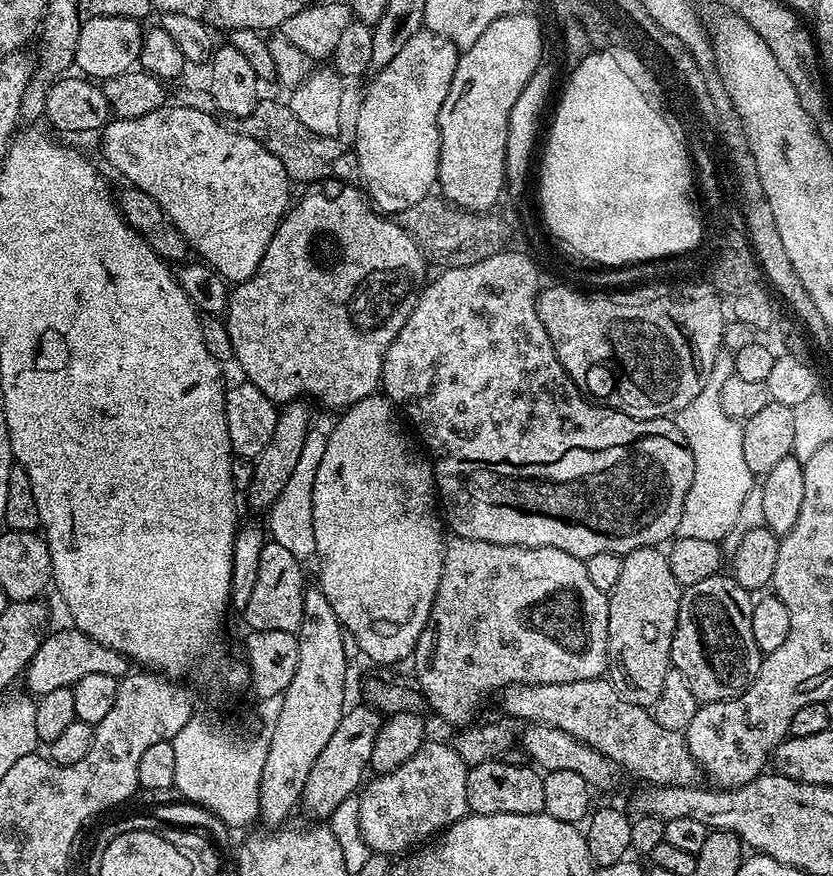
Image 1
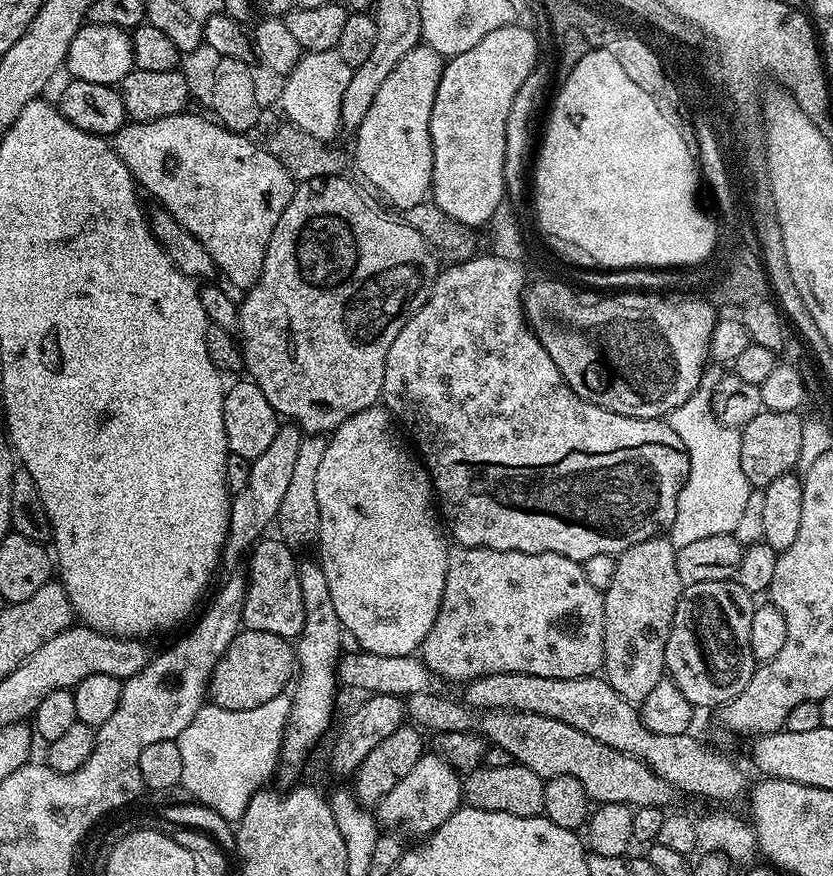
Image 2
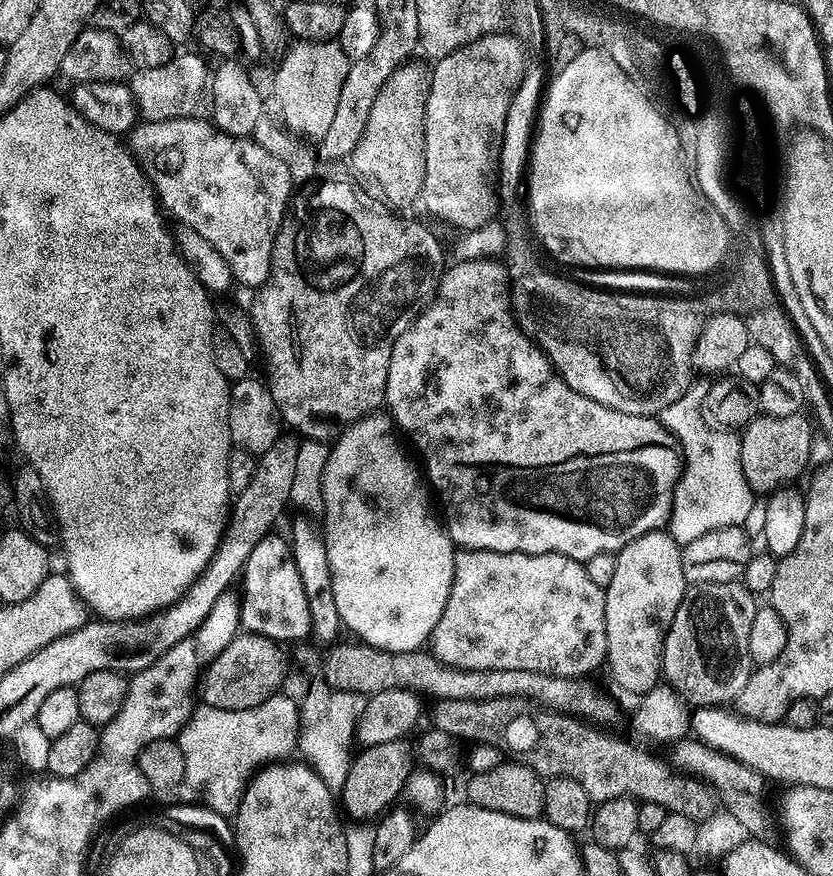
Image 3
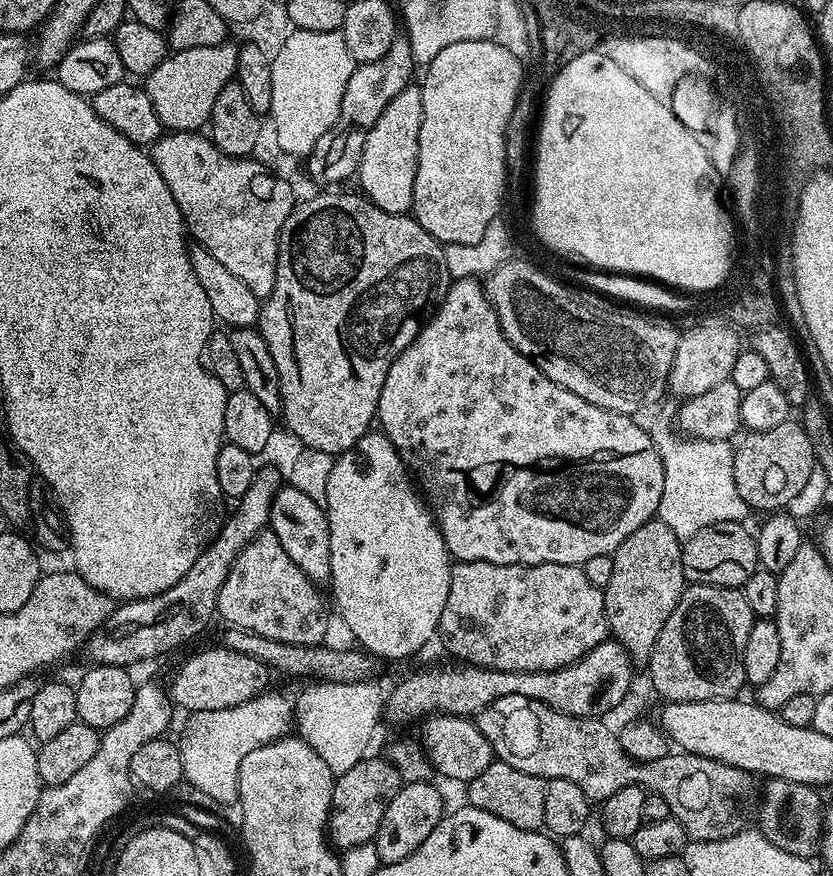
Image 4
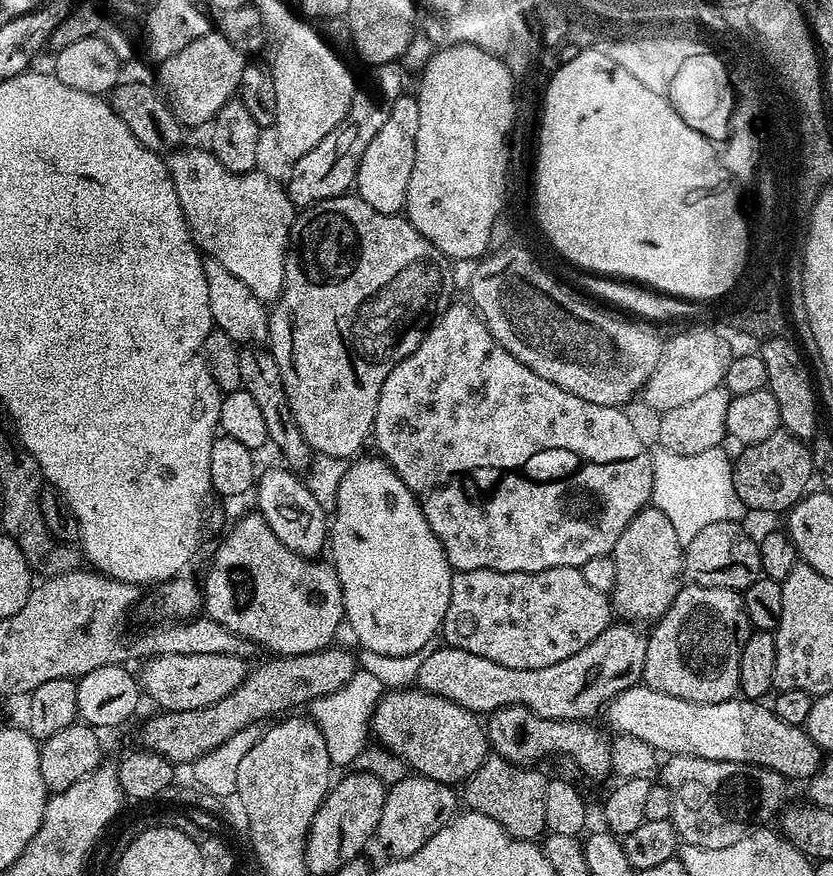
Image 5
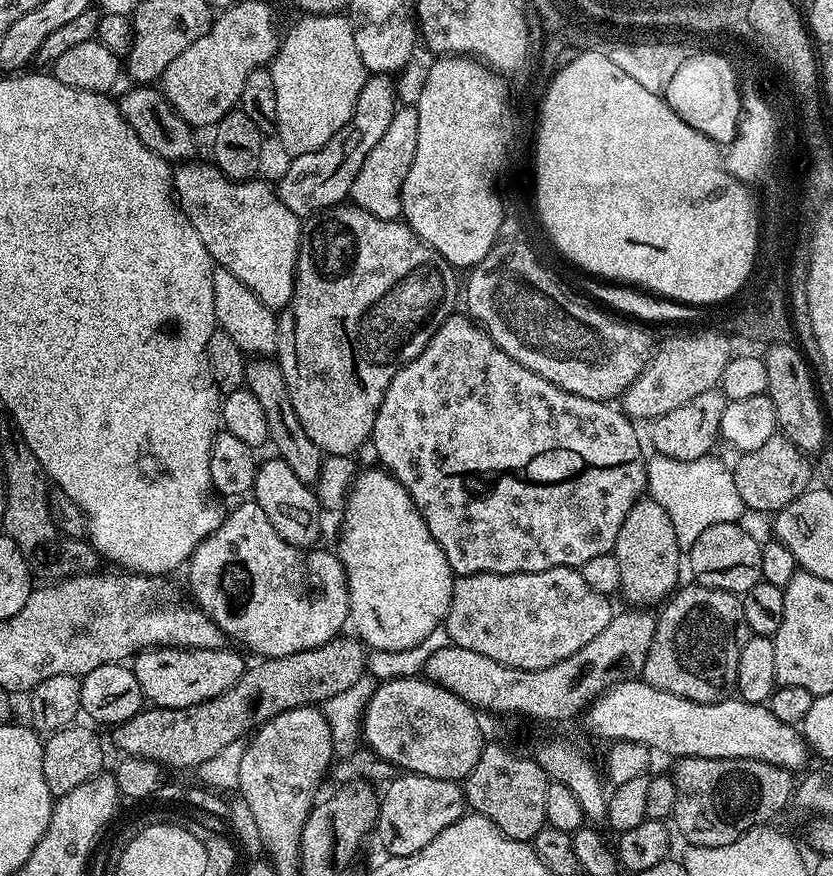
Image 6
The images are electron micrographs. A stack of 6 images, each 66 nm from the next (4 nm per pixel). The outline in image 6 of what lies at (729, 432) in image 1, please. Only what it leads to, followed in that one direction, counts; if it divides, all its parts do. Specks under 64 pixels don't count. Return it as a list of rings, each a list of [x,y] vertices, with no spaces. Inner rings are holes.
[[[659,454],[647,457],[648,486],[651,499],[656,500],[670,514],[670,523],[674,525],[674,534],[681,549],[687,550],[706,530],[715,524],[730,524],[739,521],[740,512],[745,511],[738,486],[734,486],[732,468],[720,460],[712,460],[711,455],[694,462],[678,462]]]

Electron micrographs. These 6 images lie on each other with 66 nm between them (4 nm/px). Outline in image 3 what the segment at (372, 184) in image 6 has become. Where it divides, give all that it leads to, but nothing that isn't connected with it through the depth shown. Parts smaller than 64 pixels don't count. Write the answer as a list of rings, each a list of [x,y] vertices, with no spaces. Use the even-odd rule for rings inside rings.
[[[417,62],[397,68],[388,84],[382,88],[366,120],[366,130],[356,143],[350,163],[360,176],[373,180],[393,209],[403,204],[417,203],[424,181],[424,119],[428,97],[429,69]]]

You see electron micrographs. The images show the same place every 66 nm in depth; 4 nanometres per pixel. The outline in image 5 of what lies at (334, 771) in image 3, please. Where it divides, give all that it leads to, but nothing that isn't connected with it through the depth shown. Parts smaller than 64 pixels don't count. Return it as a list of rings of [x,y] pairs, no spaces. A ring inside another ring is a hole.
[[[359,669],[351,676],[351,681],[346,686],[339,687],[332,694],[324,695],[309,705],[311,719],[322,730],[327,753],[330,754],[335,767],[353,765],[355,758],[367,747],[366,738],[370,736],[372,715],[385,688],[373,674]]]

